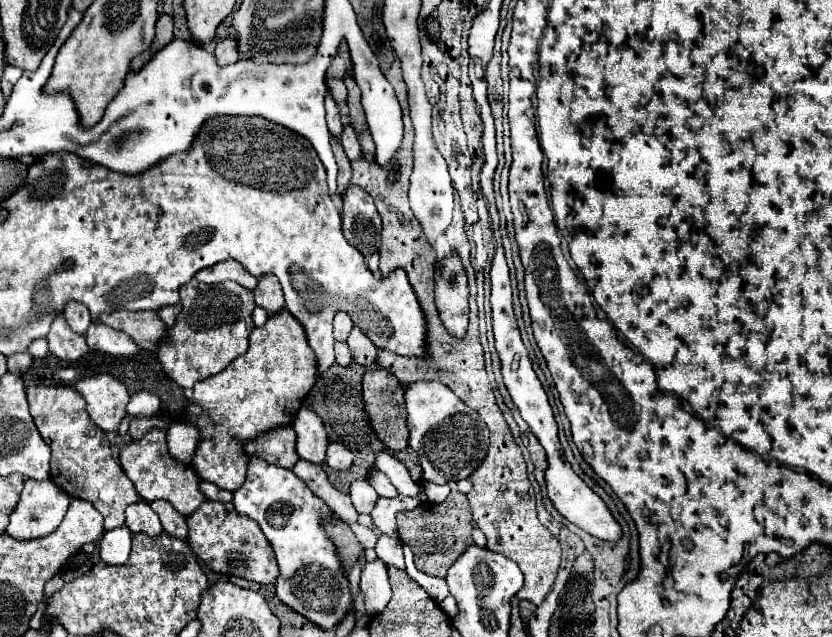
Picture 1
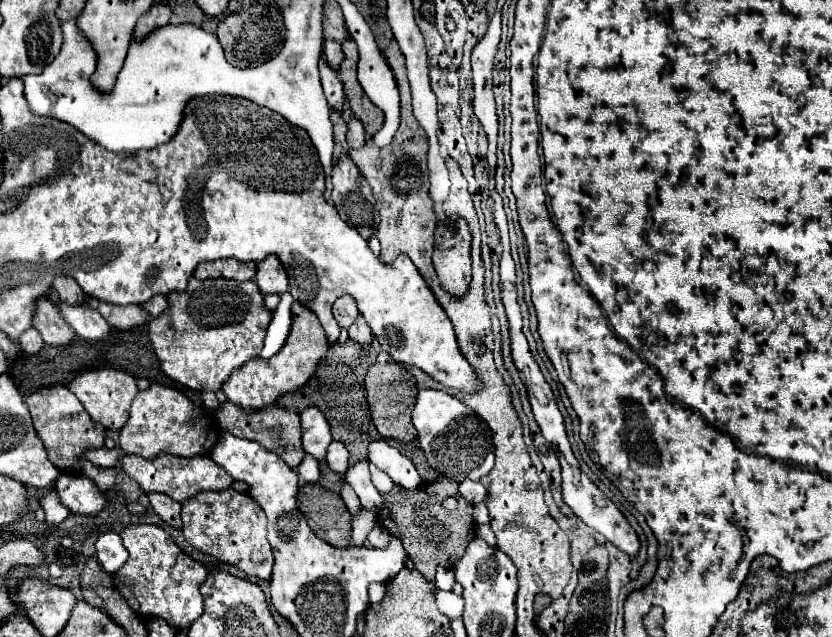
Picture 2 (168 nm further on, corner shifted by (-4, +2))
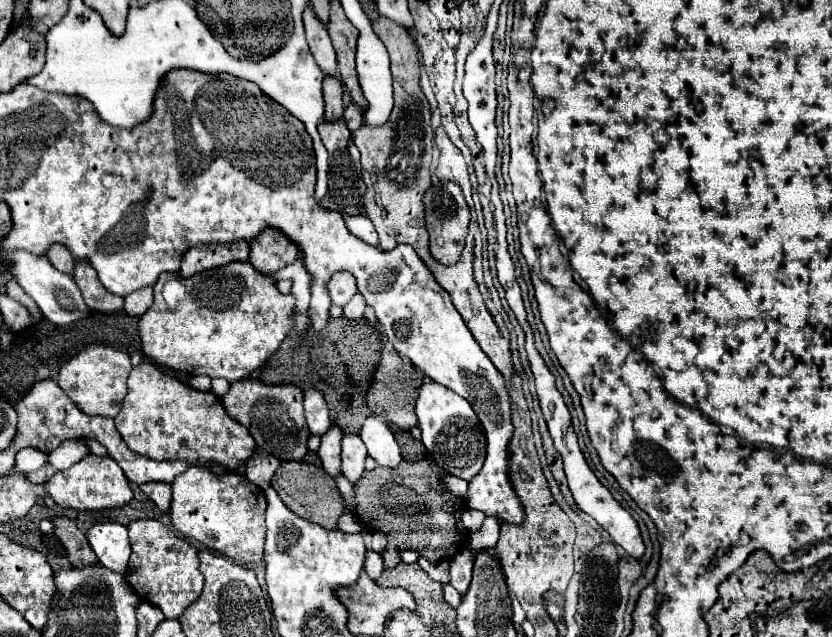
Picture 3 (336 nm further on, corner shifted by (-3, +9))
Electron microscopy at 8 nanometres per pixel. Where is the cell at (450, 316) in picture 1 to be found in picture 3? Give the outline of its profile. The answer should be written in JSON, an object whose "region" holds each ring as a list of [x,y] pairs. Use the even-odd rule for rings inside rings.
{"region":[[[440,183],[438,187],[430,187],[430,191],[424,195],[424,207],[426,207],[426,227],[430,233],[432,257],[442,265],[458,263],[464,251],[464,239],[470,223],[470,211],[462,197],[462,191],[458,191],[456,183]]]}

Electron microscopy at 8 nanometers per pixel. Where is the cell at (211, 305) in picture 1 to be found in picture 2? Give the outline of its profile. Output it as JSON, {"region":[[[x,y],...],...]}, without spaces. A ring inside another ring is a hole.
{"region":[[[191,278],[187,290],[167,294],[167,302],[169,308],[159,318],[151,318],[147,332],[161,370],[171,380],[191,390],[217,392],[235,368],[259,356],[271,310],[265,308],[263,294],[253,280]]]}

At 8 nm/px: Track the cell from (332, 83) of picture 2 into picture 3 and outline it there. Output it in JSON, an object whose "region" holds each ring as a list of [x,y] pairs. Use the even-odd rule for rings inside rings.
{"region":[[[310,7],[304,11],[304,27],[306,27],[306,39],[310,45],[310,51],[318,63],[318,67],[324,71],[324,75],[336,77],[338,75],[338,63],[336,63],[336,53],[330,43],[330,35],[322,23],[318,23],[314,11]]]}

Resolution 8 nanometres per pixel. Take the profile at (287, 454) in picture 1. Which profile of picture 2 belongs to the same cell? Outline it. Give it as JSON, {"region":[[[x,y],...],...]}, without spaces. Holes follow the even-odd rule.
{"region":[[[225,402],[217,408],[215,412],[217,424],[221,426],[221,430],[235,434],[237,438],[247,438],[253,442],[259,442],[261,446],[265,446],[267,450],[275,452],[279,458],[283,458],[291,468],[299,466],[305,450],[301,446],[301,422],[299,422],[299,414],[293,410],[285,410],[277,404],[265,406],[263,410],[255,410],[255,412],[245,412],[239,404],[233,402]]]}

